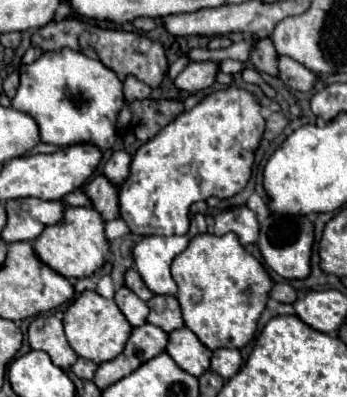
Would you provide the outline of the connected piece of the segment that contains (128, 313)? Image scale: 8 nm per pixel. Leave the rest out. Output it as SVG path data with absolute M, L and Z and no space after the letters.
M120 287L114 295L114 301L118 305L118 309L124 313L124 317L128 319L128 323L132 327L138 327L142 323L146 323L146 315L148 315L148 307L142 299L138 299L128 287Z

